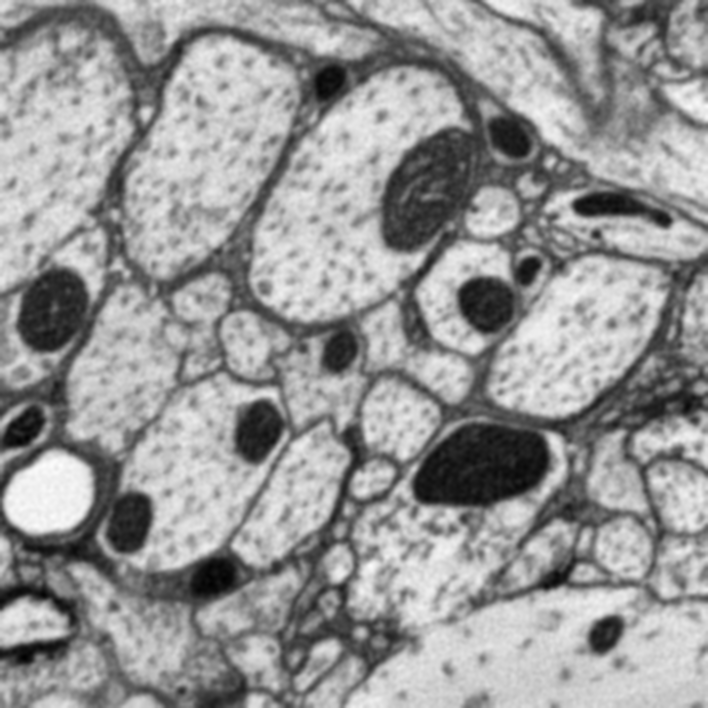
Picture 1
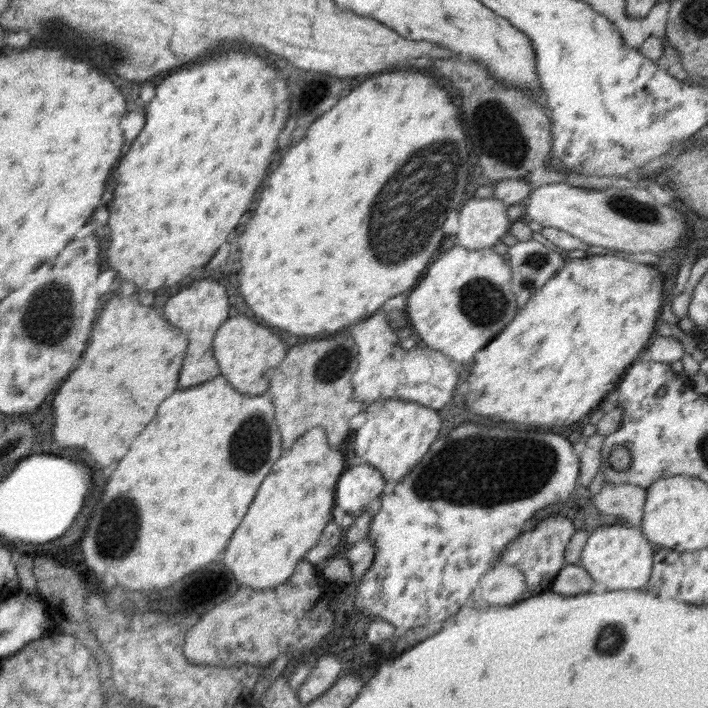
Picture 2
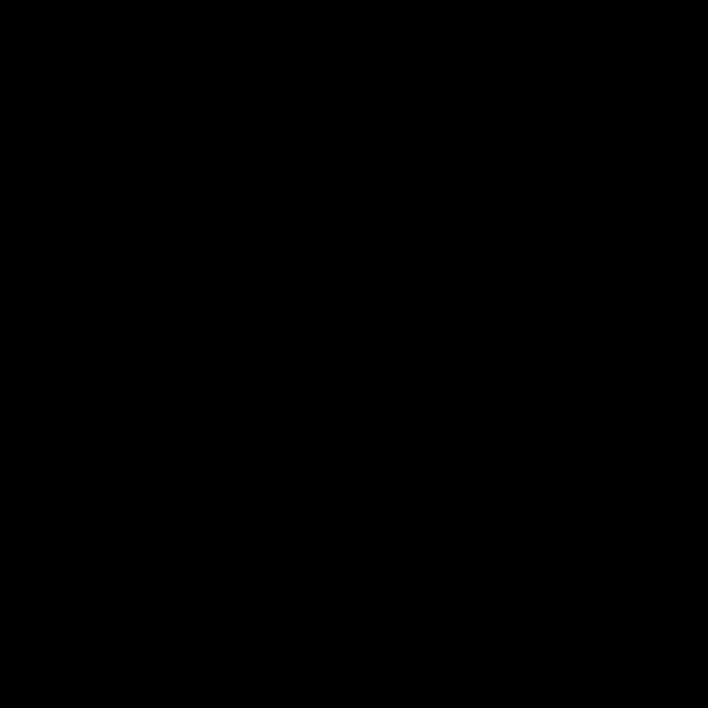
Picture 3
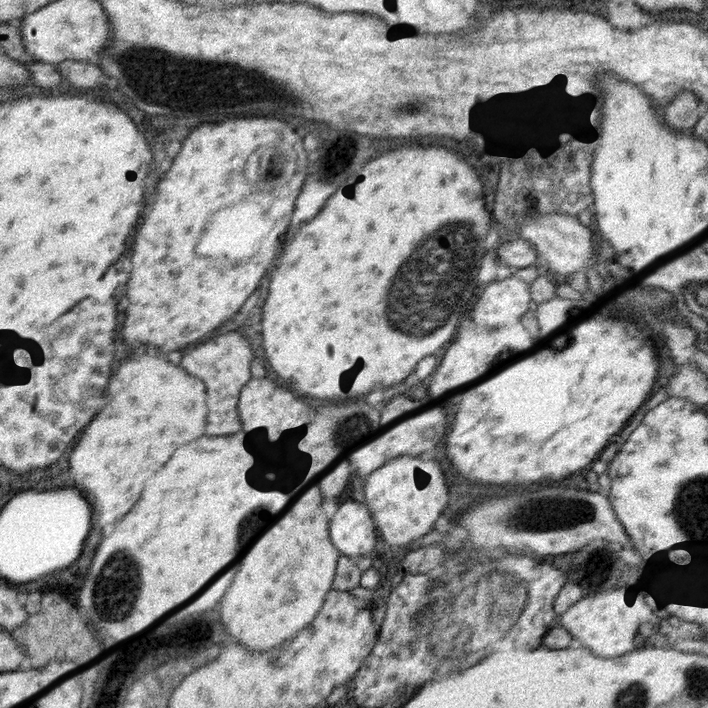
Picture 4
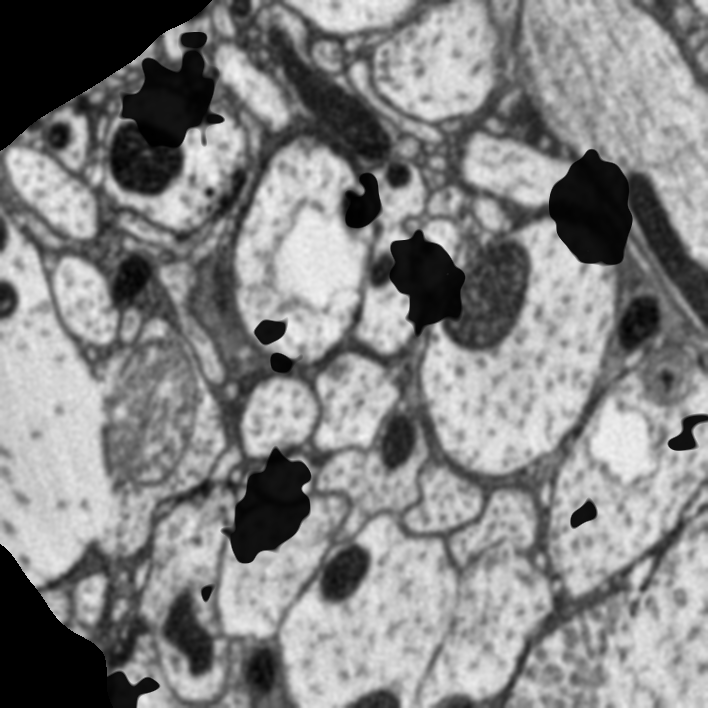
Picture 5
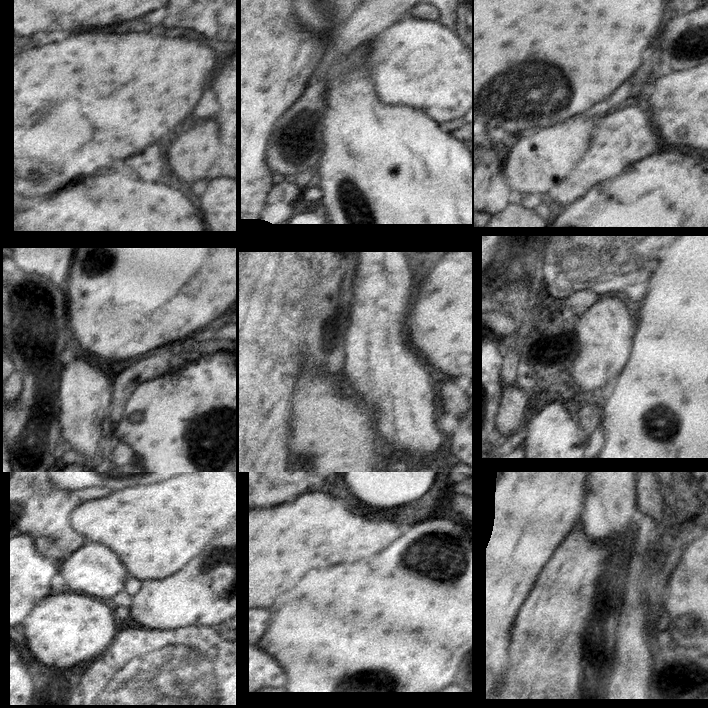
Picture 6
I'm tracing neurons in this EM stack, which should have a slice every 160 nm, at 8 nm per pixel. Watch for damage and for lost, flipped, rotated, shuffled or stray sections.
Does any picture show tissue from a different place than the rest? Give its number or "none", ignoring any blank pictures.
none

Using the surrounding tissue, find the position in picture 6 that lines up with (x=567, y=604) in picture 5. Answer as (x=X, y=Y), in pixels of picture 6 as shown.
(x=201, y=56)

